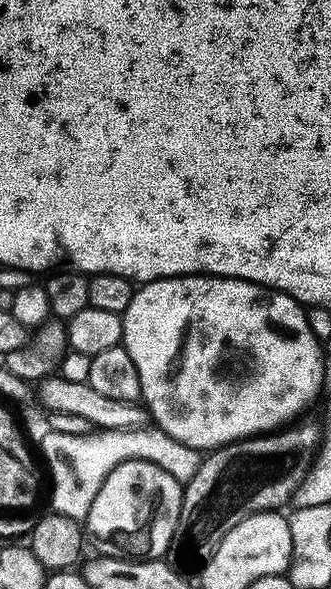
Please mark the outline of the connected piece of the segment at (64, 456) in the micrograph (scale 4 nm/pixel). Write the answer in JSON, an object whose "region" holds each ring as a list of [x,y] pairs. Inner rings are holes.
{"region":[[[139,426],[137,428],[113,428],[111,430],[91,430],[86,433],[44,432],[44,456],[48,459],[48,468],[52,471],[52,505],[51,511],[61,512],[64,516],[77,518],[87,517],[90,506],[102,486],[102,482],[123,460],[151,460],[173,476],[175,480],[187,482],[198,474],[202,459],[201,449],[191,448],[166,434],[155,426]]]}

